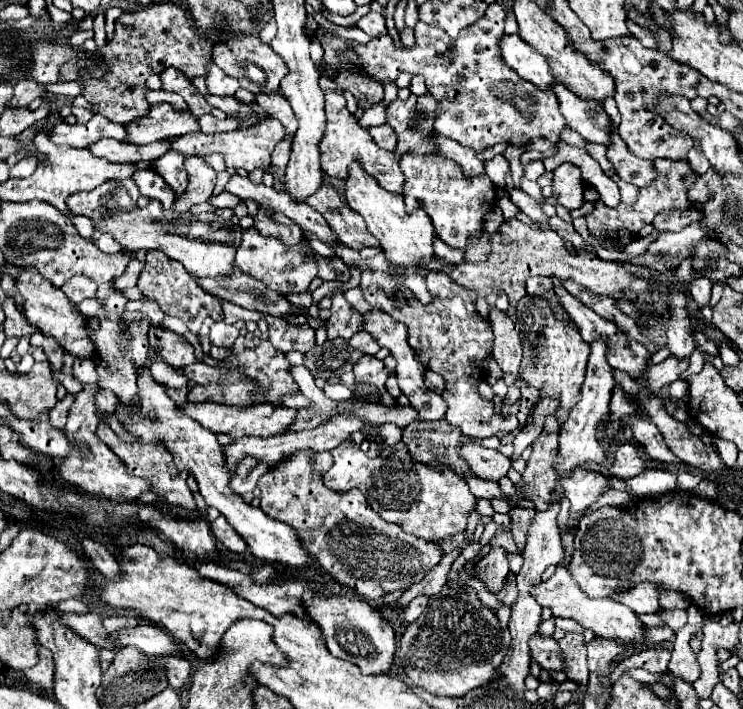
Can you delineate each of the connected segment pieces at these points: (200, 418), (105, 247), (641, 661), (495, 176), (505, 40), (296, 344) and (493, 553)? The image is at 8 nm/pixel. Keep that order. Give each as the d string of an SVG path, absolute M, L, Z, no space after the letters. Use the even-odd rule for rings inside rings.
M186 403L184 413L190 415L194 421L198 421L202 427L214 431L214 433L226 433L234 439L242 437L242 435L254 435L254 437L274 437L274 435L282 435L288 431L290 425L294 425L298 411L290 409L290 407L274 407L270 403L260 403L260 405L248 405L248 407L230 407L230 405L222 405L222 403L200 403L200 405L192 405Z
M102 233L96 245L98 245L104 253L118 253L118 251L122 249L122 247L120 247L120 243L118 243L116 239L112 239L112 235L110 235L110 233Z
M648 647L638 653L632 653L626 661L622 661L610 674L610 685L613 685L625 671L633 668L646 669L650 673L664 673L668 669L670 651L664 647Z
M496 155L494 159L484 163L484 171L486 175L496 183L496 187L504 187L506 185L506 173L508 173L508 161L502 155Z
M520 35L502 37L502 59L506 59L506 65L514 67L522 79L534 83L542 91L548 91L556 81L550 69L550 59L520 39Z
M266 315L268 321L268 331L270 331L270 343L286 353L286 351L300 351L308 353L314 347L314 329L306 325L292 325L282 317L272 317Z
M492 547L490 553L480 559L478 571L484 573L480 579L484 581L484 585L486 585L492 593L500 591L500 589L504 587L506 575L510 573L506 551L504 551L502 547Z

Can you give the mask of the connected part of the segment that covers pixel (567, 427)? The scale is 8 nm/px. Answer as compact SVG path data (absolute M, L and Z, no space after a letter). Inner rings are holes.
M598 337L596 341L590 343L590 347L592 347L592 353L590 353L588 367L586 367L586 379L580 389L580 401L572 407L568 421L562 425L562 431L560 431L560 457L558 457L556 469L562 475L570 475L572 469L582 467L586 463L606 461L606 455L598 443L596 431L610 415L610 399L612 399L612 389L616 381L614 381L614 369L608 365L608 351L610 351L608 339Z

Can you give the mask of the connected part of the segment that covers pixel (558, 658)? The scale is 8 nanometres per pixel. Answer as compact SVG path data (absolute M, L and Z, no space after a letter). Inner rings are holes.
M534 635L534 639L530 639L530 655L542 669L558 671L558 673L562 671L564 657L562 657L562 649L554 637Z

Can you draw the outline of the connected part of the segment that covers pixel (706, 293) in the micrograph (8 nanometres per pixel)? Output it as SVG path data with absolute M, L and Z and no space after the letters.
M696 279L690 285L690 295L698 301L698 307L704 307L710 301L710 291L712 291L712 281L706 279Z

